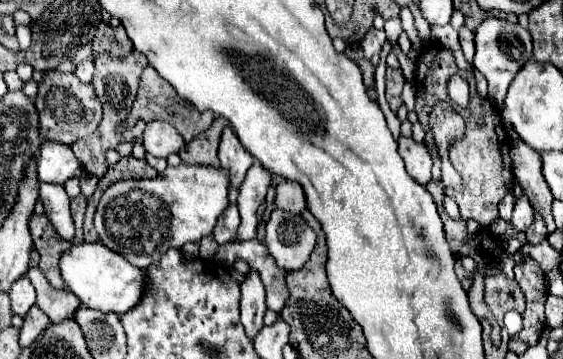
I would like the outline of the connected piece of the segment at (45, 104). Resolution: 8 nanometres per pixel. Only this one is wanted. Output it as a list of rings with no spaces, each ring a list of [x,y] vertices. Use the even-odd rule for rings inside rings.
[[[60,72],[46,74],[44,82],[38,88],[36,108],[40,114],[40,138],[62,142],[66,146],[74,144],[76,140],[88,138],[102,120],[102,106],[92,86],[80,84],[76,74],[60,74]]]

